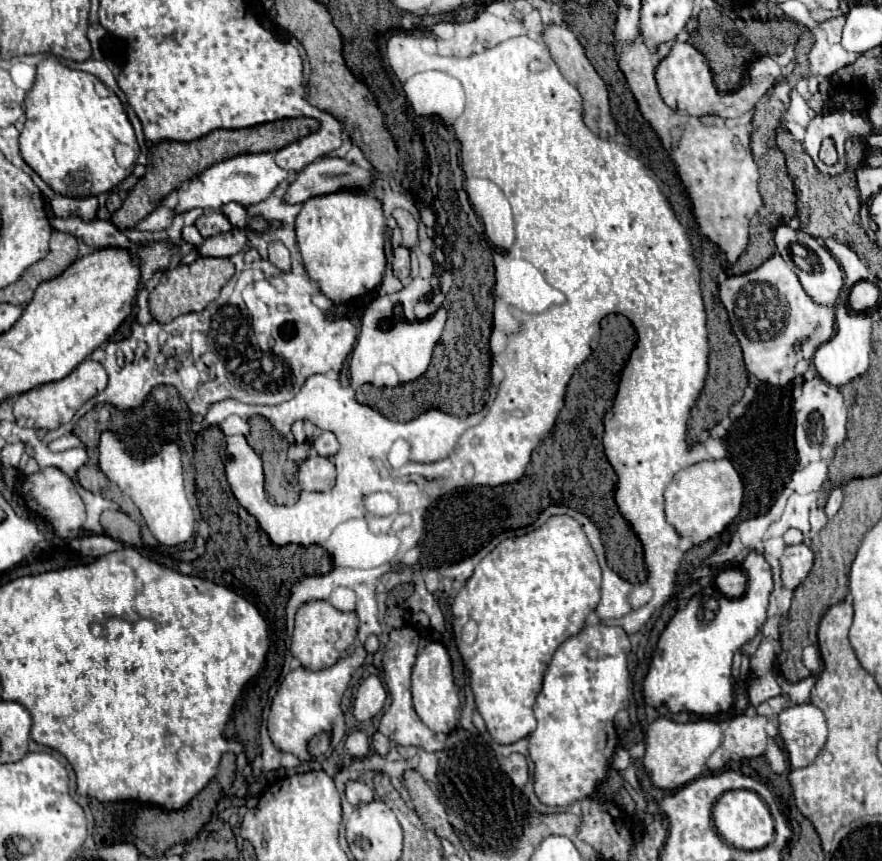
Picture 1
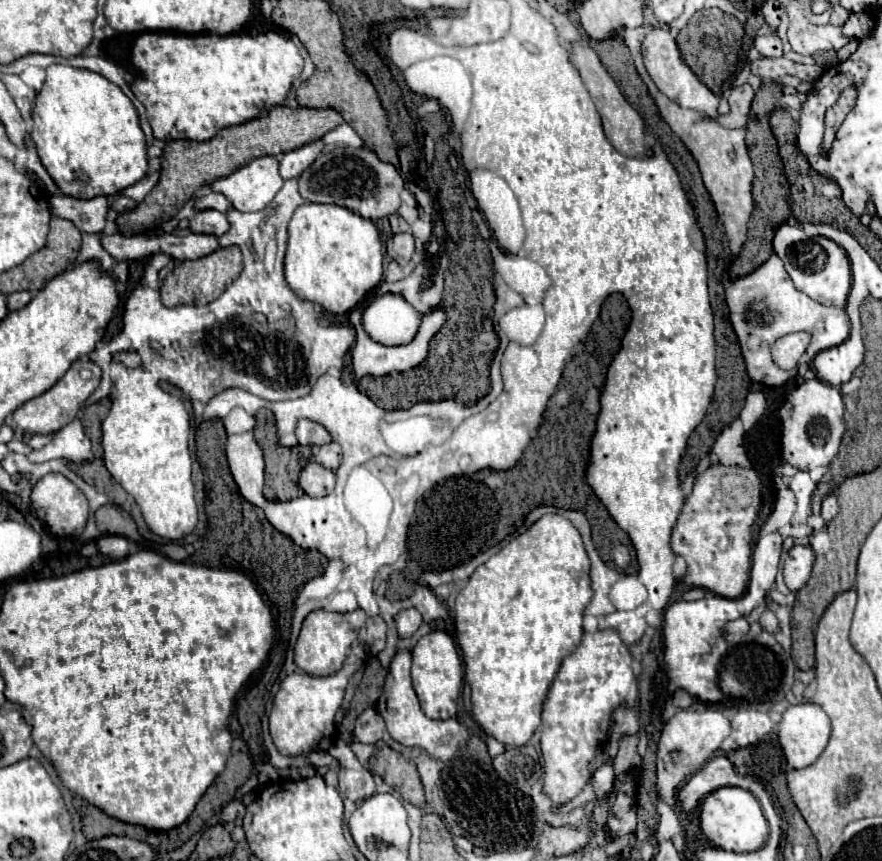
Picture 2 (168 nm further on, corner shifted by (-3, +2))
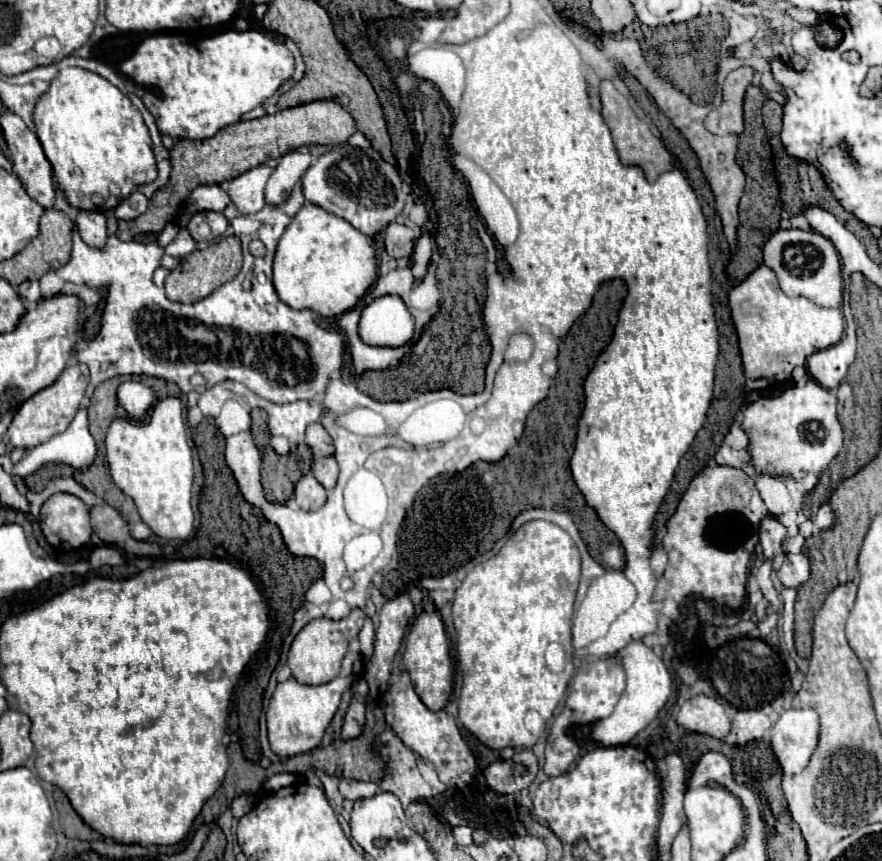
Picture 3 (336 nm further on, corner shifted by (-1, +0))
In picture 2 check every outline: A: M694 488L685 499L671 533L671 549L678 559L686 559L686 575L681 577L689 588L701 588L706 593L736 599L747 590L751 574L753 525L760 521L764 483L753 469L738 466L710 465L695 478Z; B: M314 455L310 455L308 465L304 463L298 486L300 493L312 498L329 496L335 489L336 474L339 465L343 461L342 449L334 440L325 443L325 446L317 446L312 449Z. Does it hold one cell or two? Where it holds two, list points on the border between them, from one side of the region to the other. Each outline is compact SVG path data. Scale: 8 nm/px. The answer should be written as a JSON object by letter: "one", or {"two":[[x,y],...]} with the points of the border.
{"A":"one","B":{"two":[[309,459],[313,459],[334,471]]}}

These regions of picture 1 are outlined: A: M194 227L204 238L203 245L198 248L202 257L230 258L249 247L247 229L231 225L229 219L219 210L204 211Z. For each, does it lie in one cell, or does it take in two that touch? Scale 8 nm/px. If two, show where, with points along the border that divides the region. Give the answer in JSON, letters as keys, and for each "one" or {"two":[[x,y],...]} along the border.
{"A":{"two":[[233,225],[229,230],[204,239]]}}

